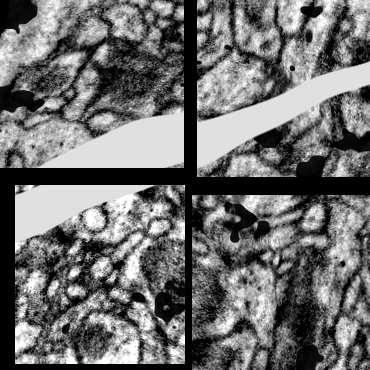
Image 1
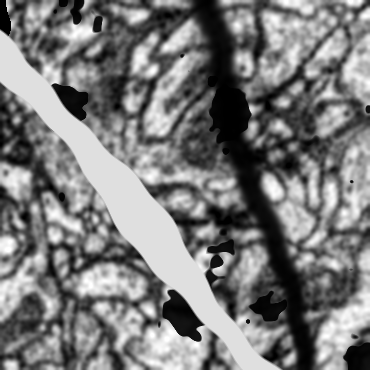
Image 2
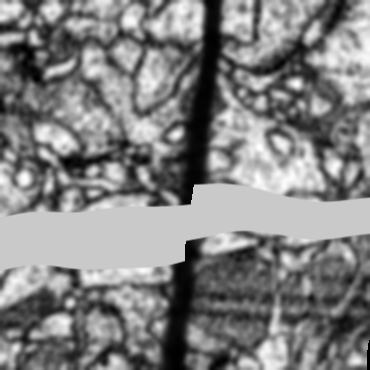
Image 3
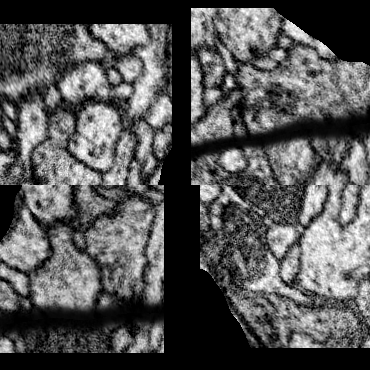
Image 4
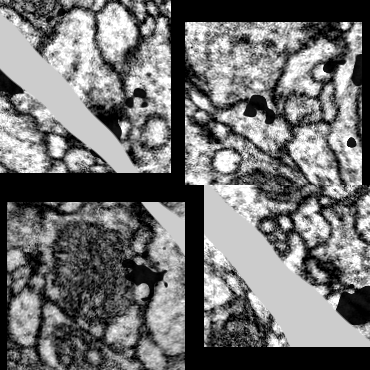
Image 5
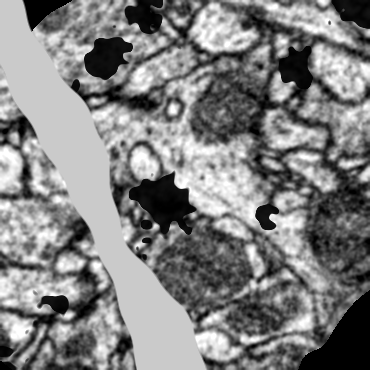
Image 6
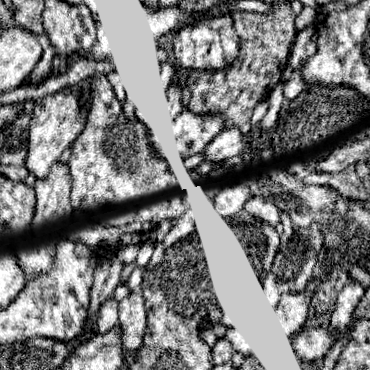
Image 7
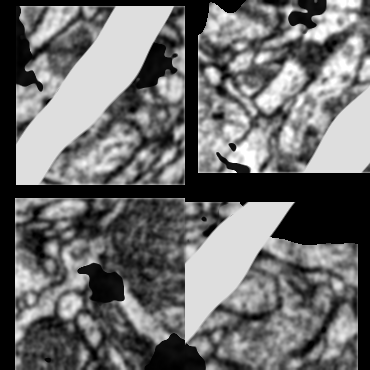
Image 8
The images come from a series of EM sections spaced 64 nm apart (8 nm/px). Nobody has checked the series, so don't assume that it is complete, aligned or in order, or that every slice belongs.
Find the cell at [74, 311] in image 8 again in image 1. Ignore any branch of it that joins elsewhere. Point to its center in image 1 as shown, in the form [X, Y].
[105, 120]

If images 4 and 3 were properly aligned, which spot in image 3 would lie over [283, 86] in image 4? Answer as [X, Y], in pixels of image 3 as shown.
[41, 146]

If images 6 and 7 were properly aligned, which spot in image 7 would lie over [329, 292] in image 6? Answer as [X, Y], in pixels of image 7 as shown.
[345, 163]

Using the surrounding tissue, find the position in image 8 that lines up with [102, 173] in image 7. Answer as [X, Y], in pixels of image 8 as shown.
[306, 130]

